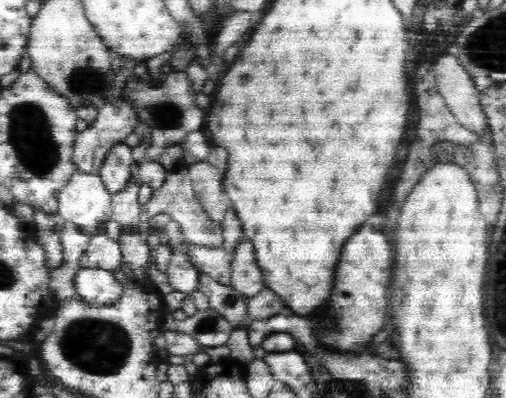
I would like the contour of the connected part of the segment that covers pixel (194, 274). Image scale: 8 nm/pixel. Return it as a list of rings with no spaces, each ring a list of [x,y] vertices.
[[[178,248],[172,251],[166,273],[176,291],[192,294],[198,289],[200,271],[193,266],[186,251]]]

